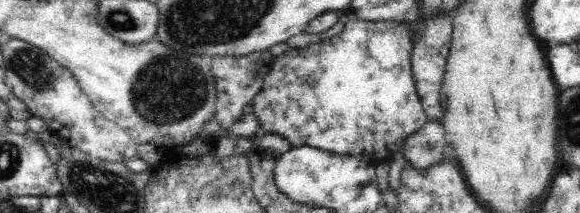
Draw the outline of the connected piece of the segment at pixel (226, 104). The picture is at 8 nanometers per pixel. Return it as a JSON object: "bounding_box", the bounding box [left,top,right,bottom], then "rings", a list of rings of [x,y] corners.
{"bounding_box":[210,49,273,132],"rings":[[[270,49],[251,52],[245,55],[212,55],[210,67],[216,82],[216,112],[215,118],[220,124],[222,132],[228,132],[230,126],[240,120],[242,108],[252,102],[252,98],[264,86],[264,76],[268,74],[269,67],[272,66],[273,57]]]}

